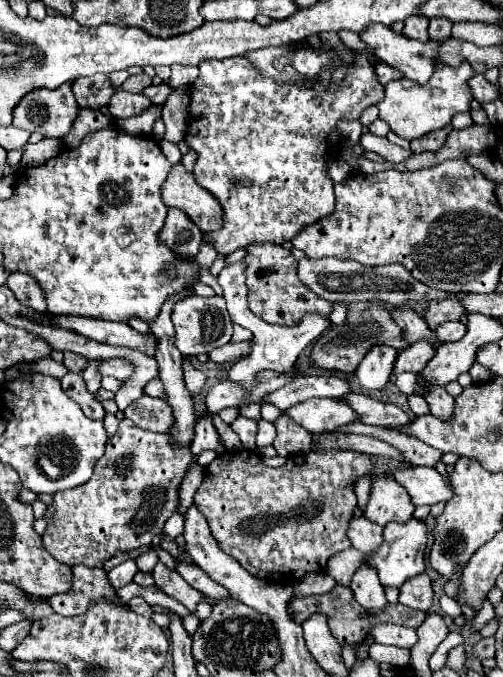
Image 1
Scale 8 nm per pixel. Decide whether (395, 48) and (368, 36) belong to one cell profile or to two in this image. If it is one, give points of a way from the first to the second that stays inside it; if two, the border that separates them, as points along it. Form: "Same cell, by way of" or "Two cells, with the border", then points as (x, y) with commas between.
Same cell, by way of (393, 44)

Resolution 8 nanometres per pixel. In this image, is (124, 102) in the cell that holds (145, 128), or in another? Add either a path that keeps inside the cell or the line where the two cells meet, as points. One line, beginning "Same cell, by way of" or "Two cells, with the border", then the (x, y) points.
Two cells, with the border (117, 121), (119, 119), (130, 119), (131, 117), (136, 117), (137, 115), (140, 115), (141, 113), (147, 111), (147, 109), (150, 109), (154, 104)

